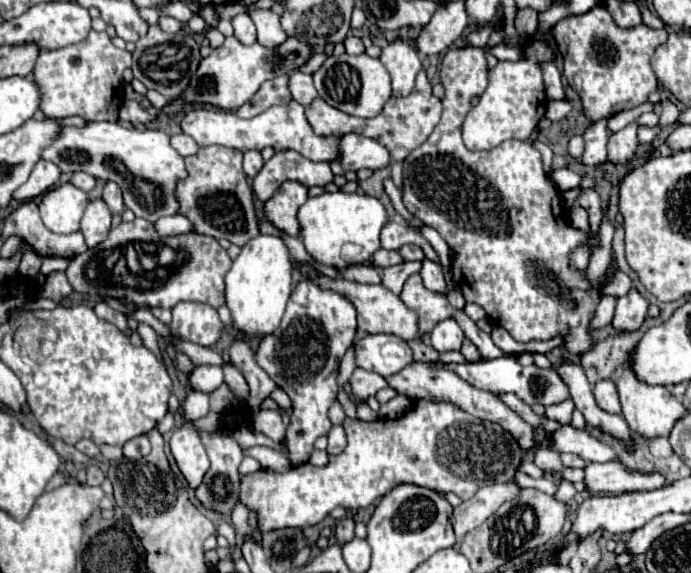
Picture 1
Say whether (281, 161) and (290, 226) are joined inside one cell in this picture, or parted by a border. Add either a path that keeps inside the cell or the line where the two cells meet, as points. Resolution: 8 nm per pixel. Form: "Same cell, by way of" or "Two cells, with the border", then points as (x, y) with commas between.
Two cells, with the border (264, 202), (270, 199), (273, 193), (287, 181), (296, 181), (308, 188)

